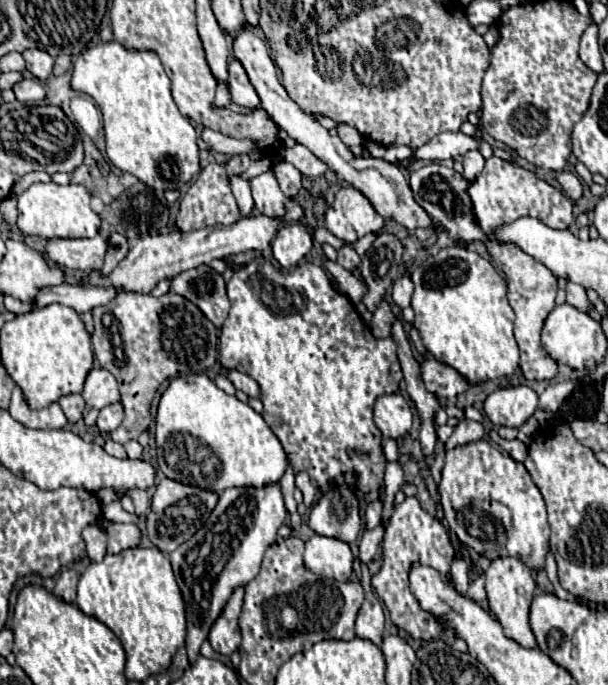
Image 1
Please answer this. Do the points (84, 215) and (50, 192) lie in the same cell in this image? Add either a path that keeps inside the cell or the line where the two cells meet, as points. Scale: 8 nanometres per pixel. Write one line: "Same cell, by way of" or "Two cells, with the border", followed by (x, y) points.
Same cell, by way of (67, 204)

